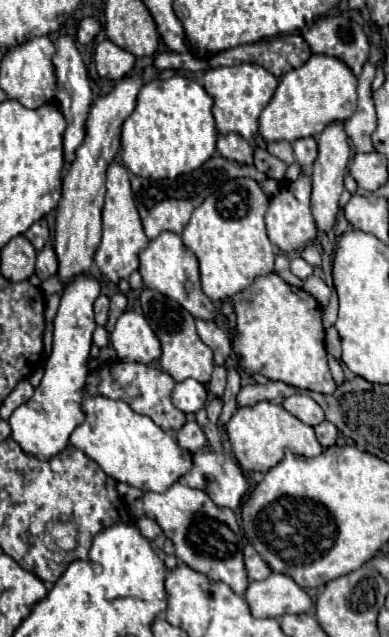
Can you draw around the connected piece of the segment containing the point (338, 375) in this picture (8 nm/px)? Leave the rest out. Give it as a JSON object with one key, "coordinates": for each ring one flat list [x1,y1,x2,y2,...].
{"coordinates":[[329,353,327,354,328,365,333,379,337,385,345,381,343,369,338,361,334,359]]}

